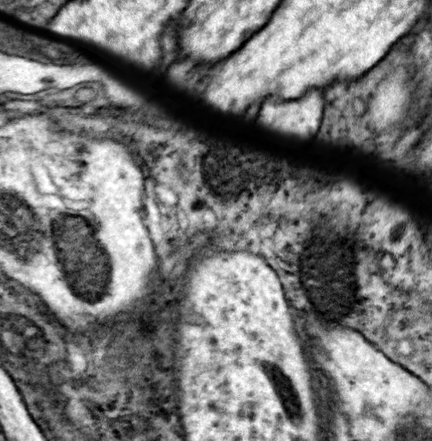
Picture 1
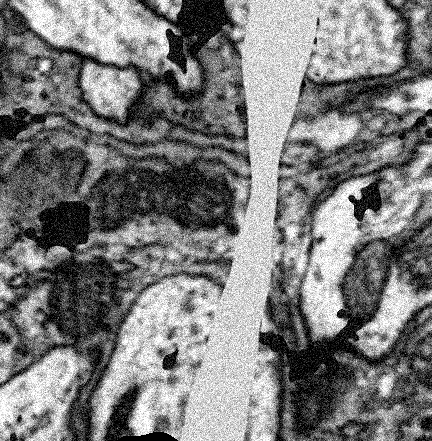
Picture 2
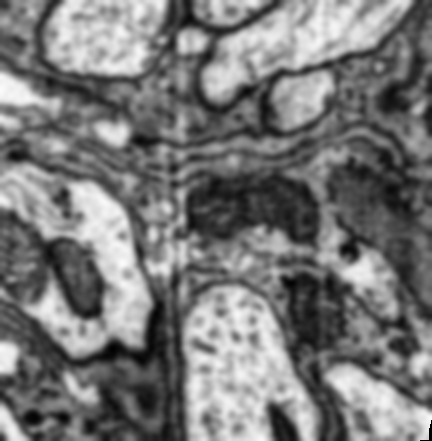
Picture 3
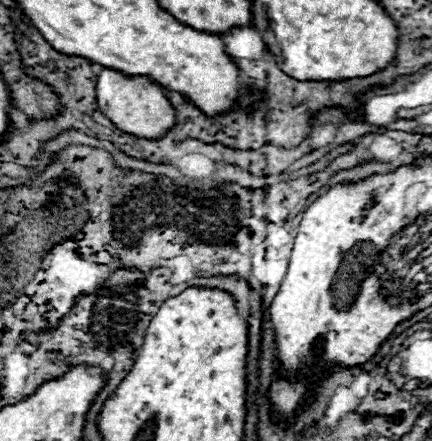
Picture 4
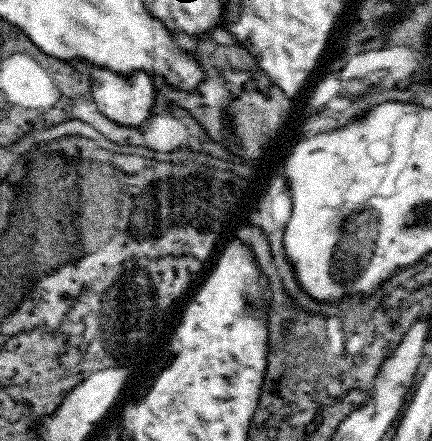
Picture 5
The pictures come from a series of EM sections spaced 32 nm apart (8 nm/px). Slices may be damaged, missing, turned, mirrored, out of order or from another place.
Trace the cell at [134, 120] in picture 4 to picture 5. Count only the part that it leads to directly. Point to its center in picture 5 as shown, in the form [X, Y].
[127, 104]

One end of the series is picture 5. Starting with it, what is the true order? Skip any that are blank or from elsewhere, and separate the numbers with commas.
5, 1, 2, 3, 4

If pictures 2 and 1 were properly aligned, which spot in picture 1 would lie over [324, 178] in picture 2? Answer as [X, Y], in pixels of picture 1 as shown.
[136, 141]

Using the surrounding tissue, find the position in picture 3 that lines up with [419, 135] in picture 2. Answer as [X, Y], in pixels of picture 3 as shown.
[31, 131]

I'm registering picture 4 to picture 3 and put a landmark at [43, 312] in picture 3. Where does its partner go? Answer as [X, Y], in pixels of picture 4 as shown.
[388, 312]

